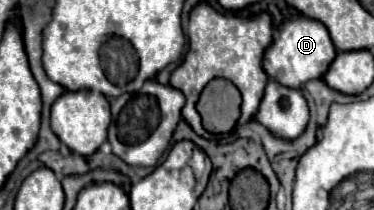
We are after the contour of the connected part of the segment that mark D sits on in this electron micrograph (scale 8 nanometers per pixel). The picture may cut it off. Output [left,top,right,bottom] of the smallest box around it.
[263,16,337,89]

